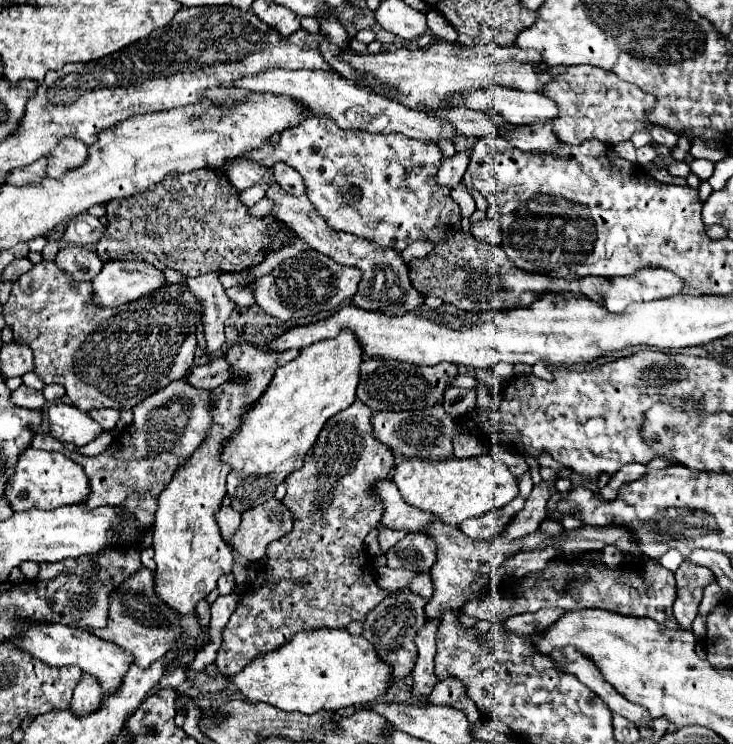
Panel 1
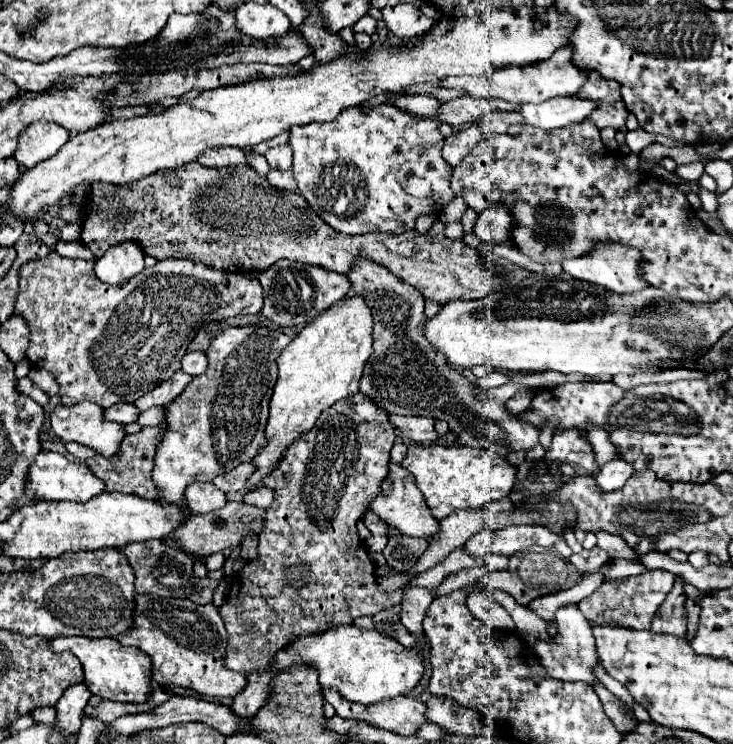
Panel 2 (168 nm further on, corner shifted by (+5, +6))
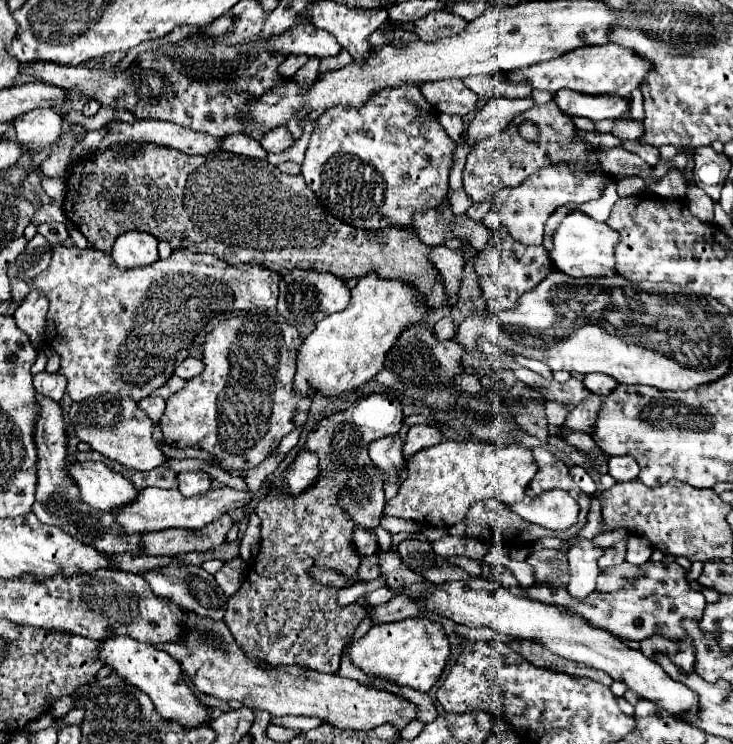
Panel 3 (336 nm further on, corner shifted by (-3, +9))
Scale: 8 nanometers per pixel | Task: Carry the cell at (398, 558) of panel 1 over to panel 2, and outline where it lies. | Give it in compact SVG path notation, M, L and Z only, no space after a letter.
M390 535L388 545L382 553L384 553L386 563L392 569L406 571L418 561L418 557L424 553L426 547L428 547L426 539L408 537L408 535Z

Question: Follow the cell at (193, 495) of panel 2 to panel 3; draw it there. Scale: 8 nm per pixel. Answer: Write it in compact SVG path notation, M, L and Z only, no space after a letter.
M180 472L178 474L178 490L184 496L194 496L210 490L210 476L206 472Z

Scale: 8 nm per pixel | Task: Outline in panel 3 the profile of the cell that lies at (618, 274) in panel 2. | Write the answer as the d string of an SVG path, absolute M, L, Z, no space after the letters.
M570 210L558 228L552 234L552 250L550 260L552 264L572 276L572 278L584 278L584 276L614 276L614 248L618 244L618 232L614 232L608 224L592 220L588 214L580 210Z

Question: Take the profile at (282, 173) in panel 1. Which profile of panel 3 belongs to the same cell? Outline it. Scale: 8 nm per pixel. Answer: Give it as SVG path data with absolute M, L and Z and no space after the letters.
M282 126L282 128L274 128L274 132L270 130L264 138L262 138L262 148L266 150L266 152L274 152L274 154L280 154L280 152L284 152L286 148L290 148L292 144L294 144L294 138L292 138L292 134Z

